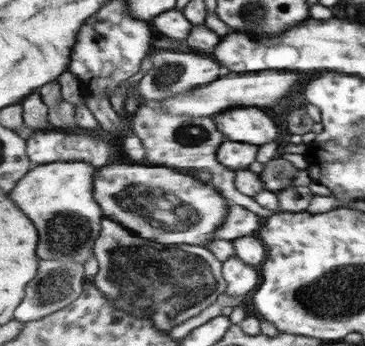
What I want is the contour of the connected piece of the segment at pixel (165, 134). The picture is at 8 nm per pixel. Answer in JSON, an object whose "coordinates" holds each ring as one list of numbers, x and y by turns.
{"coordinates":[[140,105,140,107,141,109,137,111,137,115,133,119,133,129,143,139,143,145,147,149,147,161,157,163,157,165,167,165,173,169,207,169,209,173,213,173,213,185,221,187,221,191,225,191,227,199,231,199,237,205,247,207,262,220,280,211,279,207,277,210,265,209,255,201,254,197,247,197,235,189,235,171,231,171,229,167,221,165,217,161,217,151,219,151,221,143,225,141,225,135,221,131,217,131,217,125,215,125,215,121,211,121,211,117,189,117,189,121,187,121,185,117,171,115,166,111,163,113,159,109,151,109,149,105]]}

